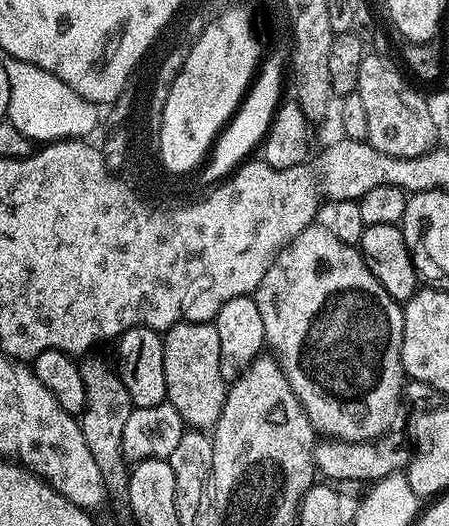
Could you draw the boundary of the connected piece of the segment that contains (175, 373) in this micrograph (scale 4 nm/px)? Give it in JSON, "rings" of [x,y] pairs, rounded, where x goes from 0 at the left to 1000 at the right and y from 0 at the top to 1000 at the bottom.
{"rings":[[[392,612],[363,635],[363,707],[372,722],[367,755],[399,783],[414,812],[463,819],[483,808],[497,783],[506,728],[497,707],[488,707],[488,631],[474,612]]]}

